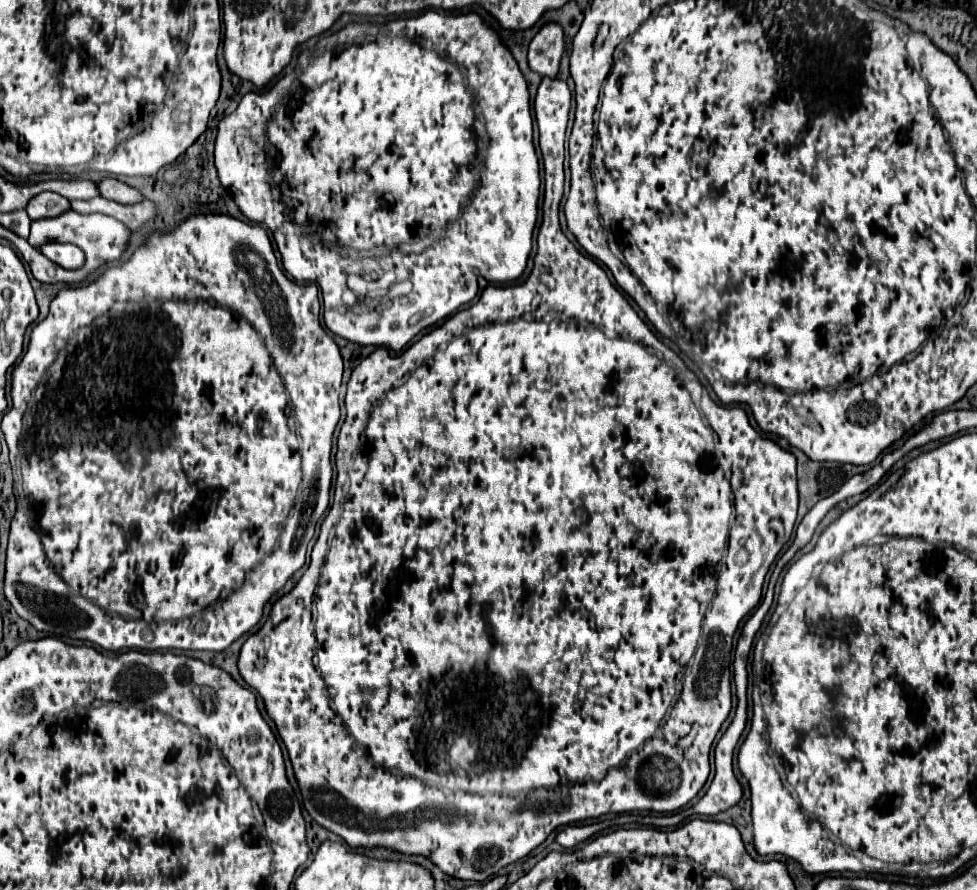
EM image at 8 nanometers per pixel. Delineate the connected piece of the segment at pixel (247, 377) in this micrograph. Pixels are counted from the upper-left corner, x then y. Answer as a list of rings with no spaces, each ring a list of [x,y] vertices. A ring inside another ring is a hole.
[[[227,214],[191,216],[167,234],[151,234],[147,246],[139,248],[125,264],[109,268],[99,280],[83,288],[61,290],[51,302],[49,316],[33,328],[29,348],[19,366],[13,370],[13,406],[1,418],[1,432],[7,442],[9,459],[17,482],[15,496],[23,496],[25,492],[29,502],[27,522],[19,526],[11,522],[11,534],[6,550],[5,597],[11,602],[15,612],[29,624],[33,624],[37,630],[53,634],[55,638],[91,642],[109,652],[119,652],[127,648],[147,652],[225,650],[261,620],[265,602],[273,596],[273,592],[283,588],[283,584],[303,566],[305,550],[309,540],[313,538],[315,524],[327,510],[331,488],[331,444],[335,426],[341,416],[341,374],[343,360],[339,348],[333,338],[327,336],[319,322],[317,288],[313,284],[295,284],[283,274],[273,254],[271,240],[263,228],[249,226]],[[83,326],[89,328],[83,330],[81,336],[69,338],[71,332]],[[20,457],[23,490],[19,488],[21,476],[17,474]]]

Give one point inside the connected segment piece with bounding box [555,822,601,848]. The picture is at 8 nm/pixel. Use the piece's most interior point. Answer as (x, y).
(572, 836)

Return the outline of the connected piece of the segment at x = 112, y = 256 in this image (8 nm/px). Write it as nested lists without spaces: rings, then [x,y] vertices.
[[[79,214],[79,248],[85,252],[85,266],[69,272],[69,284],[83,282],[99,266],[119,260],[127,250],[131,230],[107,214]]]

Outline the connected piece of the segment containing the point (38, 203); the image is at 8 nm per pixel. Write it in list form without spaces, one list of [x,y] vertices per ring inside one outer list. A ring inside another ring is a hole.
[[[41,192],[27,204],[27,214],[31,220],[55,218],[65,214],[67,210],[71,210],[71,204],[55,192]]]

